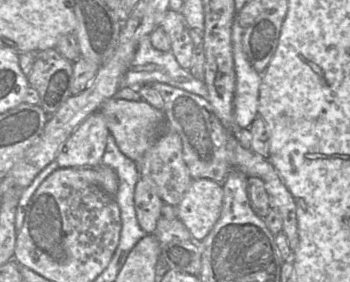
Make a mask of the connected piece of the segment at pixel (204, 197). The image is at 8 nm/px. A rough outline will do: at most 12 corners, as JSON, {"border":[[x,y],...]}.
{"border":[[192,179],[177,218],[203,240],[222,208],[222,183]]}

